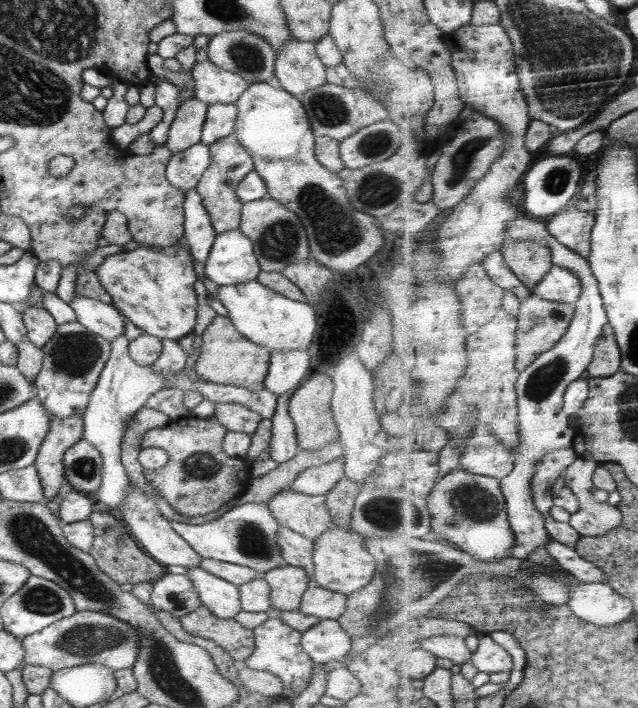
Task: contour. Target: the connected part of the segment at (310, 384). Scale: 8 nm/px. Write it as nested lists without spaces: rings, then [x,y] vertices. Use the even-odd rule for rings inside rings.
[[[322,372],[309,374],[295,389],[288,402],[288,410],[293,420],[297,435],[299,450],[314,450],[326,445],[332,440],[338,440],[339,431],[334,422],[330,406],[334,390],[331,376]]]

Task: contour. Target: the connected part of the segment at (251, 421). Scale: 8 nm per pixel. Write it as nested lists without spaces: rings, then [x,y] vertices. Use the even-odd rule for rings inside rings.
[[[236,402],[216,403],[215,418],[229,432],[244,432],[252,435],[258,429],[262,417],[258,412]]]

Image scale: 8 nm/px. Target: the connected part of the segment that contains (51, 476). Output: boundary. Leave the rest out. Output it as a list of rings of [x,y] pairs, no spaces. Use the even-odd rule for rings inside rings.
[[[50,416],[49,429],[35,458],[38,477],[46,501],[56,496],[65,480],[63,456],[68,448],[83,439],[83,417]]]

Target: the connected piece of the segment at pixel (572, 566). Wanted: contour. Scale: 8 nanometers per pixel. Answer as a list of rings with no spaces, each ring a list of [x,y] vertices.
[[[552,538],[547,549],[559,566],[570,572],[574,578],[595,584],[608,584],[604,570],[586,560],[574,547]]]

